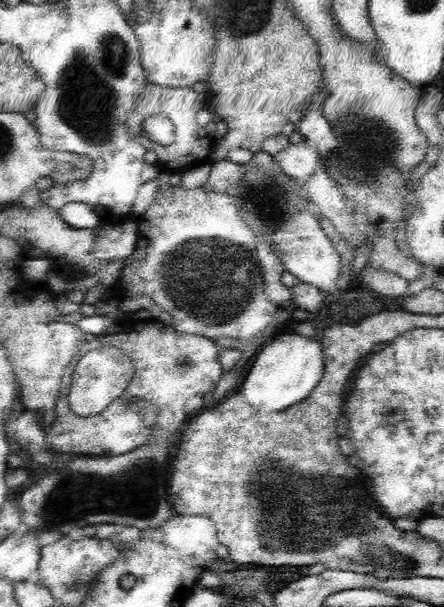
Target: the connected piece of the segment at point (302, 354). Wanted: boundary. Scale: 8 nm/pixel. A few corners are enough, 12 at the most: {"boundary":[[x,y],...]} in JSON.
{"boundary":[[269,336],[243,380],[255,410],[305,400],[325,372],[323,344]]}

